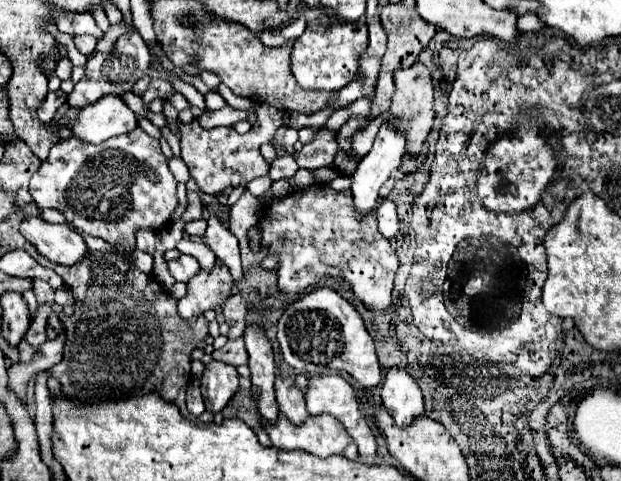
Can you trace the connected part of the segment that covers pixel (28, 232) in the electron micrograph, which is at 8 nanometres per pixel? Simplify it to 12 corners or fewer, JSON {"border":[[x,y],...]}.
{"border":[[27,216],[21,234],[41,256],[75,266],[87,256],[67,224]]}

